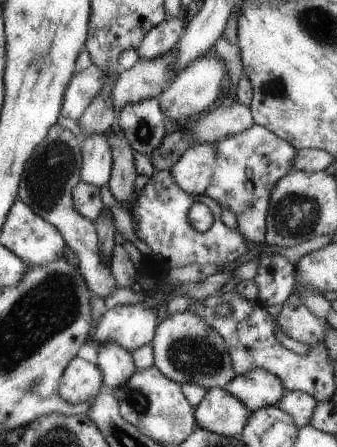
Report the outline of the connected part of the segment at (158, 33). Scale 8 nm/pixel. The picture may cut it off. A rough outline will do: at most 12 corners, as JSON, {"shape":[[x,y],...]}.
{"shape":[[180,17],[152,27],[136,50],[157,59],[175,48],[184,30]]}

